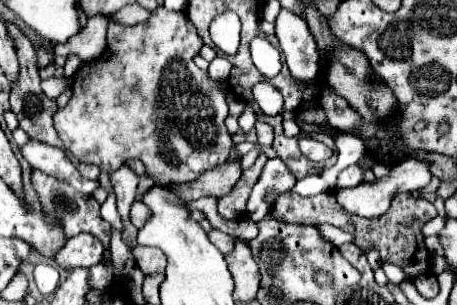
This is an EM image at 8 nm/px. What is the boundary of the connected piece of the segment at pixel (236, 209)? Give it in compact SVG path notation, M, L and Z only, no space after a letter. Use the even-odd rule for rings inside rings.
M260 154L260 156L256 158L254 166L242 174L242 178L240 178L238 184L234 186L234 190L232 190L230 194L226 194L226 196L220 198L220 202L218 202L218 212L220 212L226 220L238 220L240 216L246 214L248 196L250 196L256 180L258 180L260 174L262 174L262 168L264 168L266 160L268 160L268 158L266 158L264 154Z

